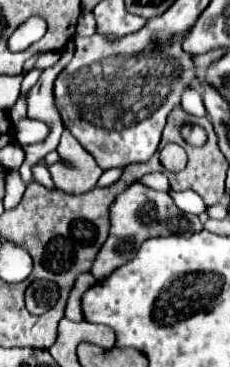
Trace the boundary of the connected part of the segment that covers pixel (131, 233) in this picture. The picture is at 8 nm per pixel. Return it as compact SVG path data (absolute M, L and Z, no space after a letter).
M133 183L131 187L127 187L115 199L115 203L111 205L111 211L109 211L109 223L111 223L109 237L103 243L103 247L99 249L99 253L97 253L97 257L93 259L93 265L91 265L91 275L97 281L105 279L117 267L131 261L145 239L165 237L165 235L171 235L171 233L175 233L175 235L193 235L193 233L203 229L203 225L199 223L199 217L179 211L173 205L173 199L169 197L169 193L147 189L141 183Z

